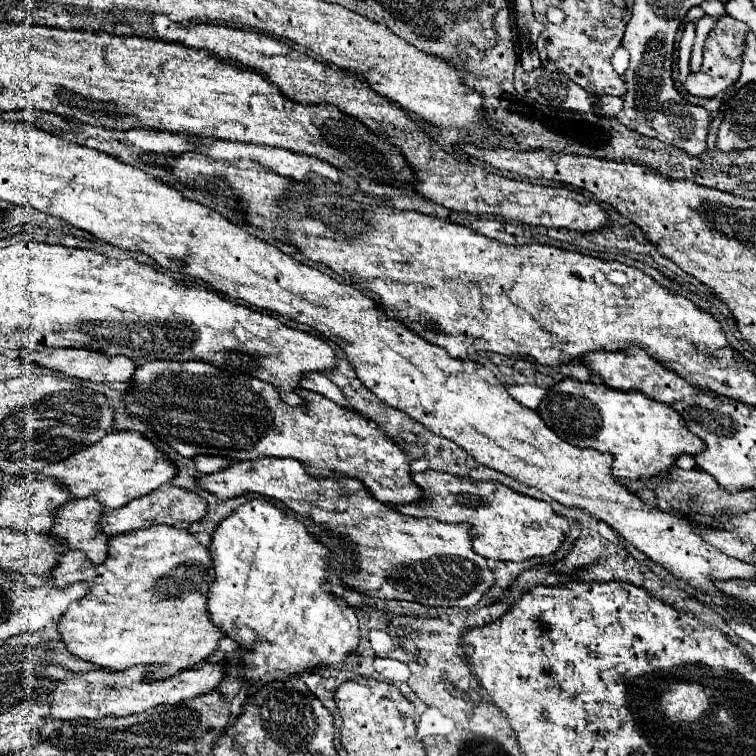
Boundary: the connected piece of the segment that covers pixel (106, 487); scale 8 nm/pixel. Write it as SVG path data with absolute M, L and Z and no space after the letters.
M112 432L94 446L88 446L62 462L48 464L40 470L24 470L24 474L32 478L52 476L72 494L72 498L96 496L104 508L122 508L134 498L146 496L158 486L170 482L176 474L176 466L142 434Z

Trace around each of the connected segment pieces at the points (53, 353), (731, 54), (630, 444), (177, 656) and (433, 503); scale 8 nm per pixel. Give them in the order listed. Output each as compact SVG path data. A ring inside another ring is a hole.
M46 348L40 352L26 352L22 358L18 356L16 360L22 362L32 362L38 364L42 368L48 368L52 372L70 376L70 378L78 378L78 380L90 380L90 382L130 382L132 378L132 370L136 368L136 364L130 358L124 356L106 356L100 352L92 352L92 350L82 350L82 348Z
M723 15L718 18L716 26L712 28L712 32L706 38L706 46L704 46L704 62L702 68L696 74L690 74L686 78L686 82L682 84L684 90L692 96L700 96L700 98L714 98L716 94L720 94L722 90L726 90L728 86L732 86L736 82L736 78L740 76L740 66L742 66L742 52L744 52L744 36L748 32L748 26L736 18L730 18L730 15Z
M564 378L548 388L536 412L562 440L612 454L614 478L652 478L668 472L680 454L698 454L704 450L704 442L684 426L682 416L674 408L650 400L642 392L620 392L606 384Z
M152 526L112 536L108 540L108 558L98 566L92 566L82 552L68 550L58 560L50 580L56 588L64 588L74 582L90 584L88 594L76 606L68 606L58 622L58 632L68 652L108 672L120 672L144 664L150 668L146 674L148 680L162 680L206 660L216 650L218 640L224 638L224 634L210 622L206 610L208 588L212 582L210 552L190 532L176 526Z
M426 470L426 472L412 472L412 478L416 480L416 486L422 488L424 496L418 502L410 504L396 504L392 506L394 510L400 510L400 514L416 516L416 518L436 518L436 520L446 520L446 522L468 522L472 524L472 550L480 554L486 560L510 560L510 562L520 562L528 560L534 556L548 556L556 552L568 532L568 520L558 516L548 502L518 494L504 484L498 482L476 482L470 478L460 478L436 470Z

